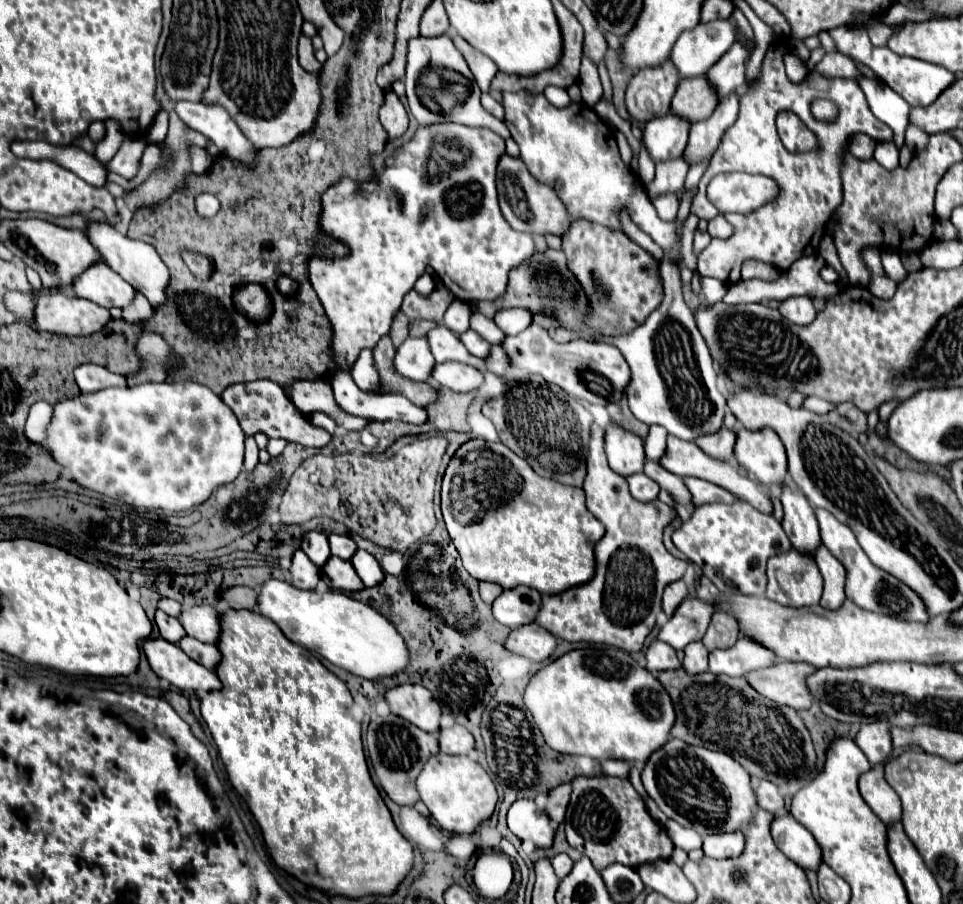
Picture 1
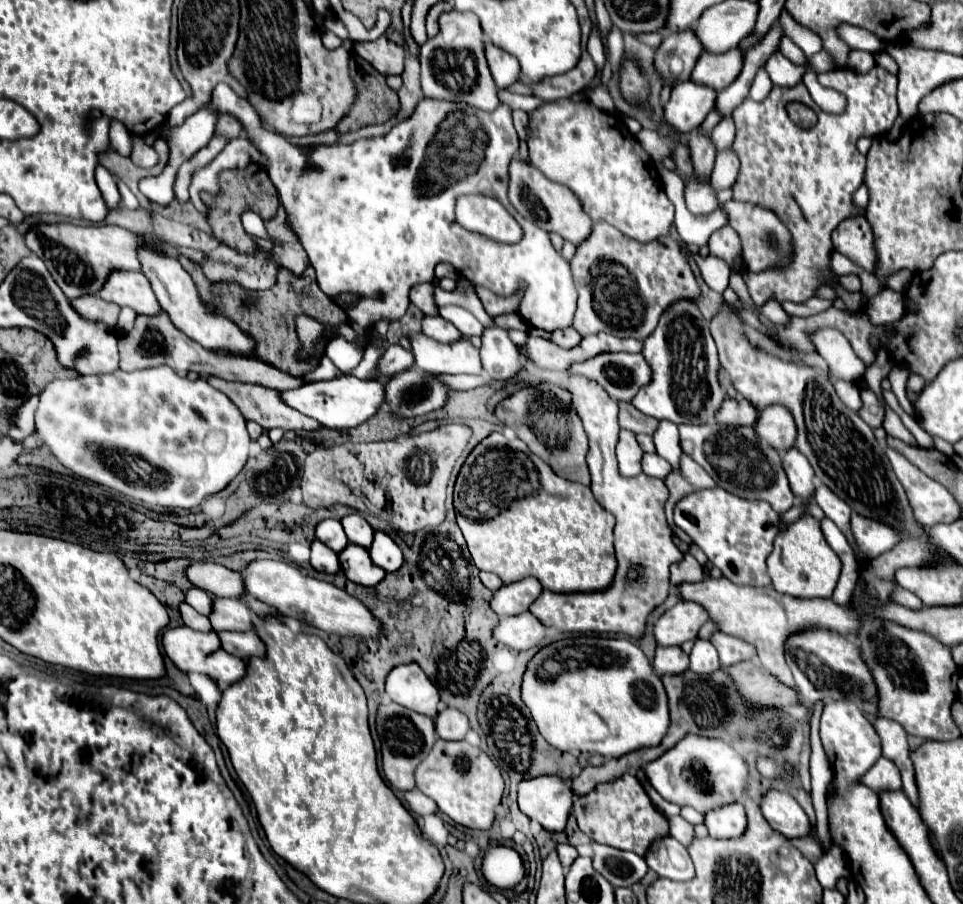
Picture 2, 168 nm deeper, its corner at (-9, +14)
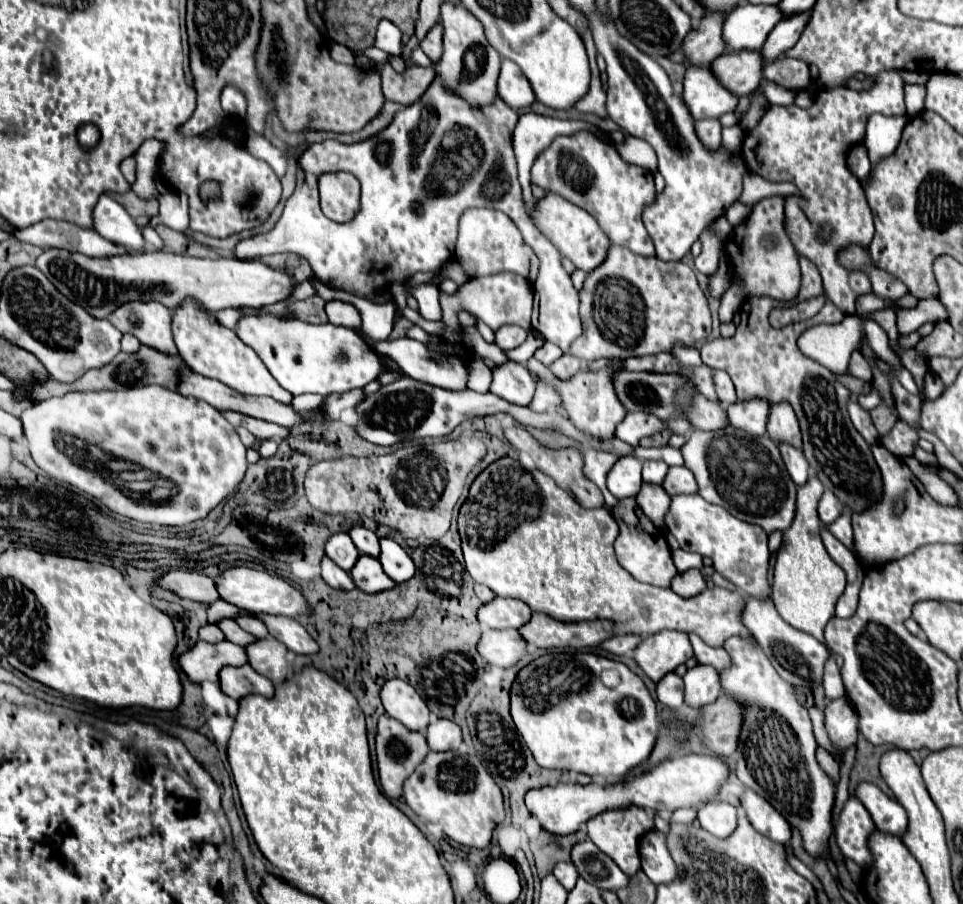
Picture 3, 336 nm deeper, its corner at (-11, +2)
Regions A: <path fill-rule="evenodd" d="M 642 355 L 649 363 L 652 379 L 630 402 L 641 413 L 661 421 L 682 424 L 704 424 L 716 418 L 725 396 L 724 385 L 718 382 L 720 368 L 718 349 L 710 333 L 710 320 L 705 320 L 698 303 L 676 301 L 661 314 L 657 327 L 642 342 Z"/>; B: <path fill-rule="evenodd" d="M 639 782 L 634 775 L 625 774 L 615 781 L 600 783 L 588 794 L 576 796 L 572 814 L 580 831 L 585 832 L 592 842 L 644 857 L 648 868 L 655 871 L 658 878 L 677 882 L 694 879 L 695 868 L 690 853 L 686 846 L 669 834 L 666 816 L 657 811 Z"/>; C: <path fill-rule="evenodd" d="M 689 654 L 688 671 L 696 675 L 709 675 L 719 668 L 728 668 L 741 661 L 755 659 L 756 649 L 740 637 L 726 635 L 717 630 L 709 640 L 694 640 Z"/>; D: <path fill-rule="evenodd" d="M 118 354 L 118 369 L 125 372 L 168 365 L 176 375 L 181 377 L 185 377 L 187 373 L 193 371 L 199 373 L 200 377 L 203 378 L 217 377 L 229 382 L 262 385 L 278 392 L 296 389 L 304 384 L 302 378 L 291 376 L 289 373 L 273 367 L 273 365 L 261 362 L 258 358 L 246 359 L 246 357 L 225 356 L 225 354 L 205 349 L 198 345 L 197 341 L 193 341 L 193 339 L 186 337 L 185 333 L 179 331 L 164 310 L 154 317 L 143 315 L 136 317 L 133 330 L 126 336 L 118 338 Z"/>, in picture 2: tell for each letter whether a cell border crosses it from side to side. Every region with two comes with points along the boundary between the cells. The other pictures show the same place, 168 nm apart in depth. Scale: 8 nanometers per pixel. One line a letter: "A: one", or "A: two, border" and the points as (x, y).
A: one
B: two, border (668, 834), (654, 839), (648, 846), (644, 856)
C: two, border (709, 640), (717, 652), (719, 664), (722, 667)
D: one

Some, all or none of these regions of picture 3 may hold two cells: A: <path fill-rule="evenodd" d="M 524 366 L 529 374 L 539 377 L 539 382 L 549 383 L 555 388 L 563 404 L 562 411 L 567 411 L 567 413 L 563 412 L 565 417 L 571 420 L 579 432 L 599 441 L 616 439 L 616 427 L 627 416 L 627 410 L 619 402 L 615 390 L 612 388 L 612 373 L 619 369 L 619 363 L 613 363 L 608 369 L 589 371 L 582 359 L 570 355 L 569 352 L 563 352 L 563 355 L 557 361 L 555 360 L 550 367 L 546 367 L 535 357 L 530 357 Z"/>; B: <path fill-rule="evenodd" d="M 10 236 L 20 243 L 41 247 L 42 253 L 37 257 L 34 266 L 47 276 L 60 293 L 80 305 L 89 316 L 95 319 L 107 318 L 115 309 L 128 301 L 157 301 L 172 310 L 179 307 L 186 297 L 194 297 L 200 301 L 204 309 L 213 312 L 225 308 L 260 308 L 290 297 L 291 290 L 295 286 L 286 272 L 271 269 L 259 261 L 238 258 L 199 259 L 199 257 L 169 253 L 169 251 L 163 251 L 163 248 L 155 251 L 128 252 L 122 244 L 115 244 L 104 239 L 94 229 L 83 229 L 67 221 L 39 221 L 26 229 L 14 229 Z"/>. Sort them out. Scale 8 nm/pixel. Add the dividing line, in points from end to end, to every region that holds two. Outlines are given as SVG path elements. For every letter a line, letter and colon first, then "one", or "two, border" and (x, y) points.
A: two, border (548, 367), (555, 375), (561, 378), (568, 378), (584, 367)
B: two, border (42, 249), (57, 247), (64, 248), (67, 251), (83, 252), (91, 256), (128, 252)

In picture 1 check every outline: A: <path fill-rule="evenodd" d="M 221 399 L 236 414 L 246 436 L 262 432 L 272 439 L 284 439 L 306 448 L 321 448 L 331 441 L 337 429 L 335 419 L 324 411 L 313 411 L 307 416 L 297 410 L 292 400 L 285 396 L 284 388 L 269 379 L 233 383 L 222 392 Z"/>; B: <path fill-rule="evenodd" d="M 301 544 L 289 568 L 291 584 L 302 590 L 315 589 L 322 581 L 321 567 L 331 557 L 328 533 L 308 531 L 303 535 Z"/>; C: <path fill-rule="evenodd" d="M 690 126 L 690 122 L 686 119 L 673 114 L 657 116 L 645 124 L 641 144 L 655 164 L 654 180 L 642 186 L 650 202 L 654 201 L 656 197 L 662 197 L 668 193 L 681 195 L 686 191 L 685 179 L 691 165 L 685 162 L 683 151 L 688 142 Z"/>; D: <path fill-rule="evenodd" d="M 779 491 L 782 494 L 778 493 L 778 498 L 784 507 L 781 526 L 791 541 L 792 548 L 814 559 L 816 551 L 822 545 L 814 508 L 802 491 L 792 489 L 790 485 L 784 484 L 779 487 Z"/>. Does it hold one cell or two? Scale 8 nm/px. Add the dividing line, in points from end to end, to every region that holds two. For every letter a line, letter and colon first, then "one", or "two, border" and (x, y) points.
A: two, border (309, 416), (308, 419), (314, 425), (322, 427), (331, 435)
B: two, border (301, 548), (310, 559), (320, 568)
C: two, border (682, 156), (668, 160), (654, 163)
D: one

